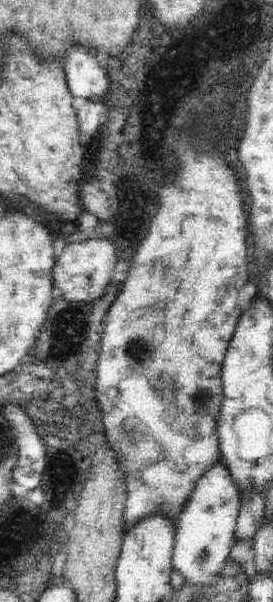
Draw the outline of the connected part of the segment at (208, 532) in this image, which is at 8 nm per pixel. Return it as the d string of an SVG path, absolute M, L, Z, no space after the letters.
M216 461L196 481L190 499L176 518L176 534L172 554L173 569L179 570L188 585L210 585L230 566L235 528L241 503L238 485L234 483L224 461Z

